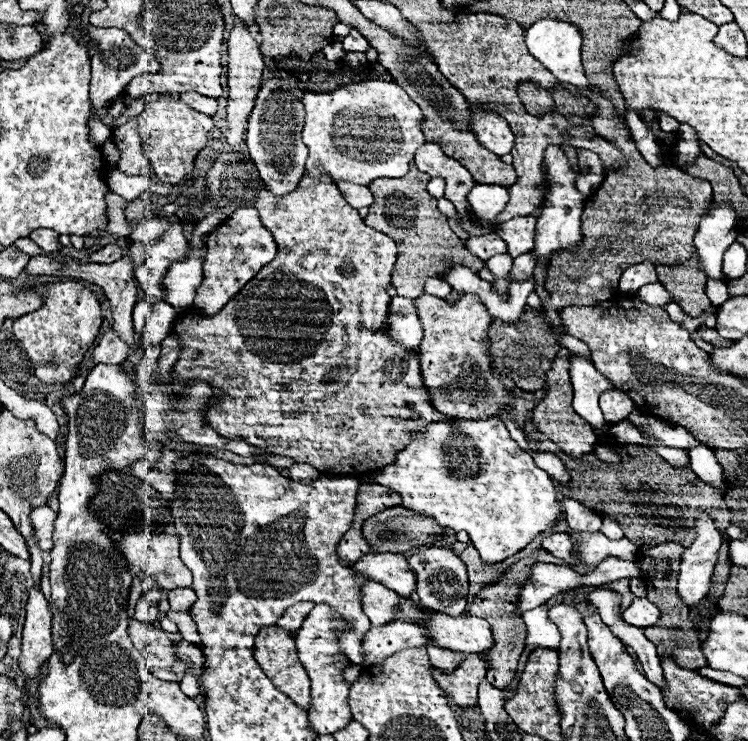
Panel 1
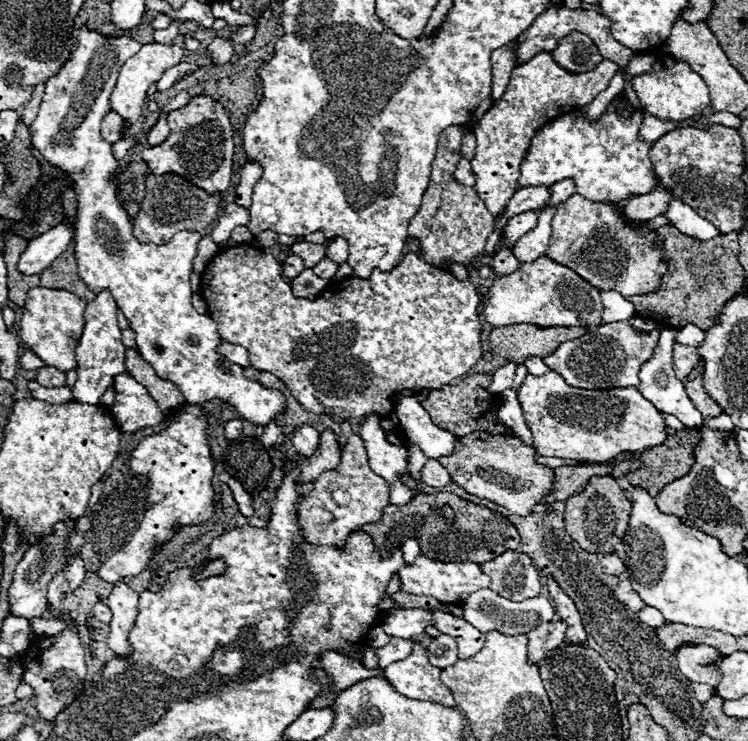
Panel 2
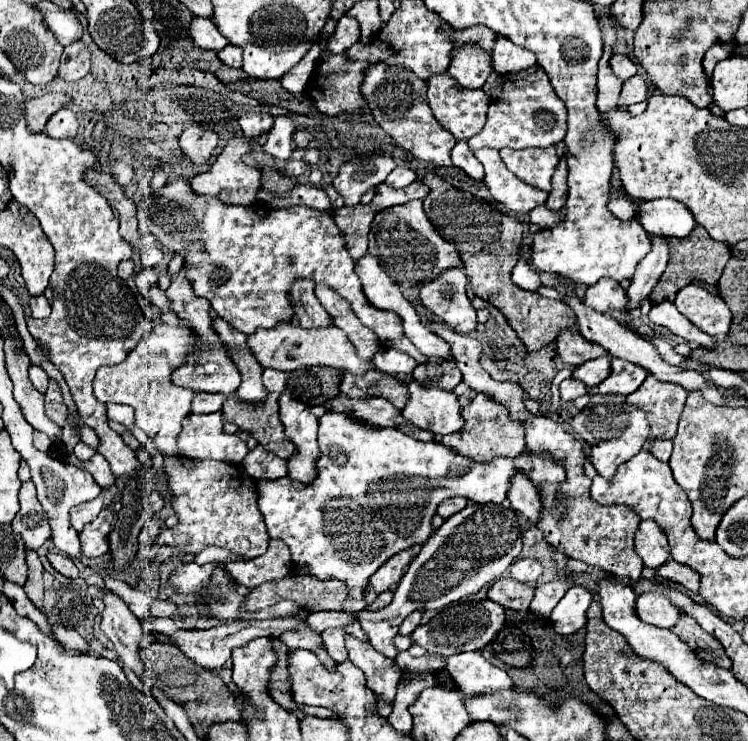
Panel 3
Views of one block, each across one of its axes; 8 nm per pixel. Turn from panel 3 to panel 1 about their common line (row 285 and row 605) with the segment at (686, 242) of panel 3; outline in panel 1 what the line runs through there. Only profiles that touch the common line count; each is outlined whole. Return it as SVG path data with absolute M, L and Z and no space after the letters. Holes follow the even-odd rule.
M662 542L650 550L642 550L638 556L640 562L640 570L646 574L650 568L656 568L654 574L646 574L646 578L642 578L644 586L646 586L646 598L652 600L652 604L656 604L662 612L658 624L646 628L646 636L648 640L652 640L658 648L658 654L662 656L664 652L672 652L676 656L676 662L684 664L684 668L704 668L706 656L702 652L702 640L700 630L696 628L696 624L700 620L706 620L702 616L690 616L690 608L682 602L682 598L678 598L678 574L680 574L680 562L682 562L682 554L684 554L684 546L678 542Z

